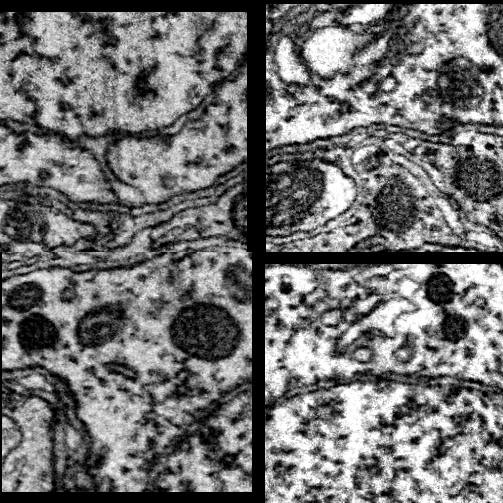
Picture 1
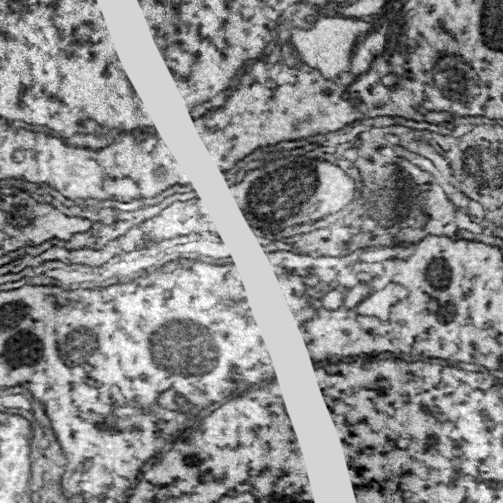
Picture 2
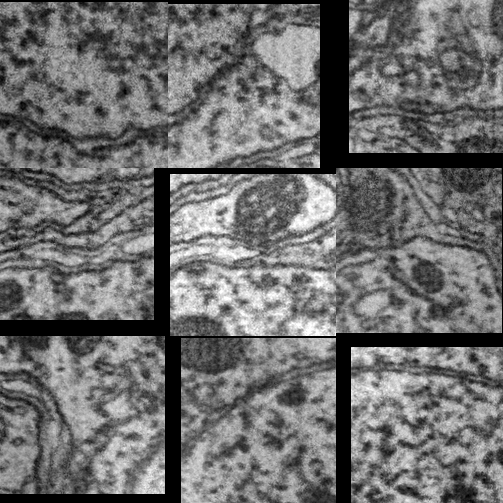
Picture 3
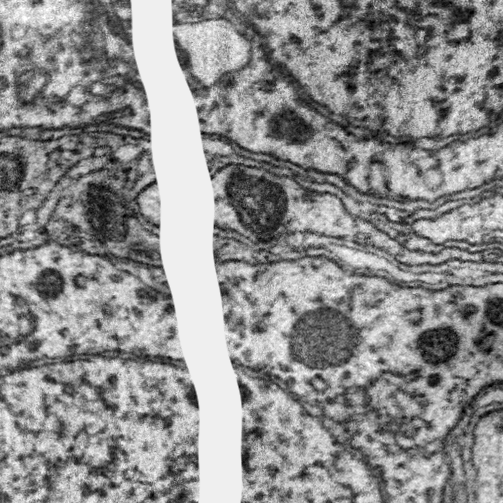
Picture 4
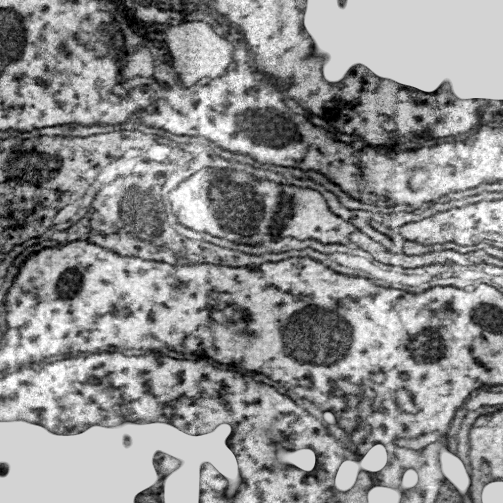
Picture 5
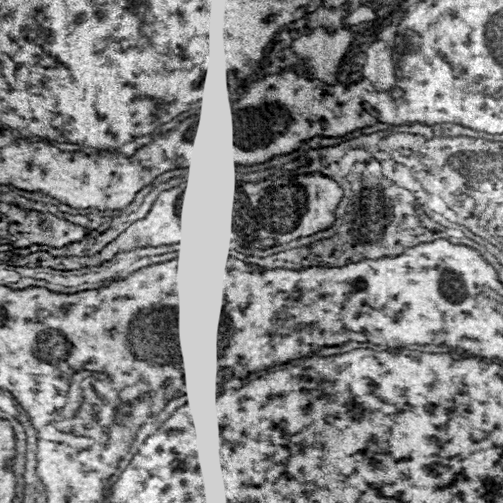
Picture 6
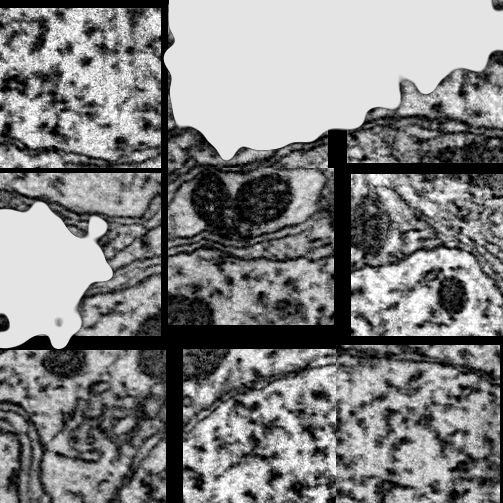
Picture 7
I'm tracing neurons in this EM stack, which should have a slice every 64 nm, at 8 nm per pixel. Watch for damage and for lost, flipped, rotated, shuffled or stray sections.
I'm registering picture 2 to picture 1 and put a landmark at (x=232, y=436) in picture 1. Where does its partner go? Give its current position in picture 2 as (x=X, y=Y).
(x=215, y=454)

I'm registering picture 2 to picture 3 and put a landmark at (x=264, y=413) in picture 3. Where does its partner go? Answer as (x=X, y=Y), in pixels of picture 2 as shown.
(x=234, y=417)

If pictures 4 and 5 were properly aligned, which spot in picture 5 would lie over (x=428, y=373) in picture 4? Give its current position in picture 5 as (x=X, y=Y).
(x=414, y=374)

